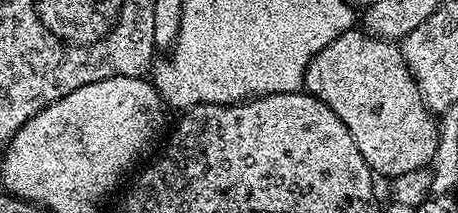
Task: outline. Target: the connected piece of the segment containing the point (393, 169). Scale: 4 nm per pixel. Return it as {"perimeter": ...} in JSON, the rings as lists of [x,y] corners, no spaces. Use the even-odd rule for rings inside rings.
{"perimeter":[[[359,28],[343,32],[313,57],[304,89],[343,120],[374,175],[390,180],[430,165],[438,144],[438,119],[426,109],[398,43],[372,38]]]}

